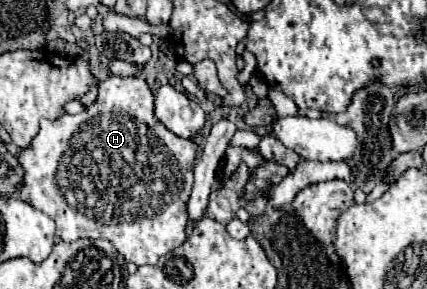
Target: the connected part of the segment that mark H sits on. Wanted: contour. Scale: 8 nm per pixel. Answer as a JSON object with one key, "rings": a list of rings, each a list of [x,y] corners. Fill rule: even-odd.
{"rings":[[[111,76],[99,84],[99,96],[85,112],[75,116],[65,114],[57,120],[41,120],[41,130],[33,138],[31,148],[19,152],[25,178],[17,196],[53,218],[61,240],[105,238],[127,262],[147,266],[181,246],[187,238],[187,200],[193,186],[195,158],[195,140],[171,134],[155,118],[153,92],[145,80]]]}

